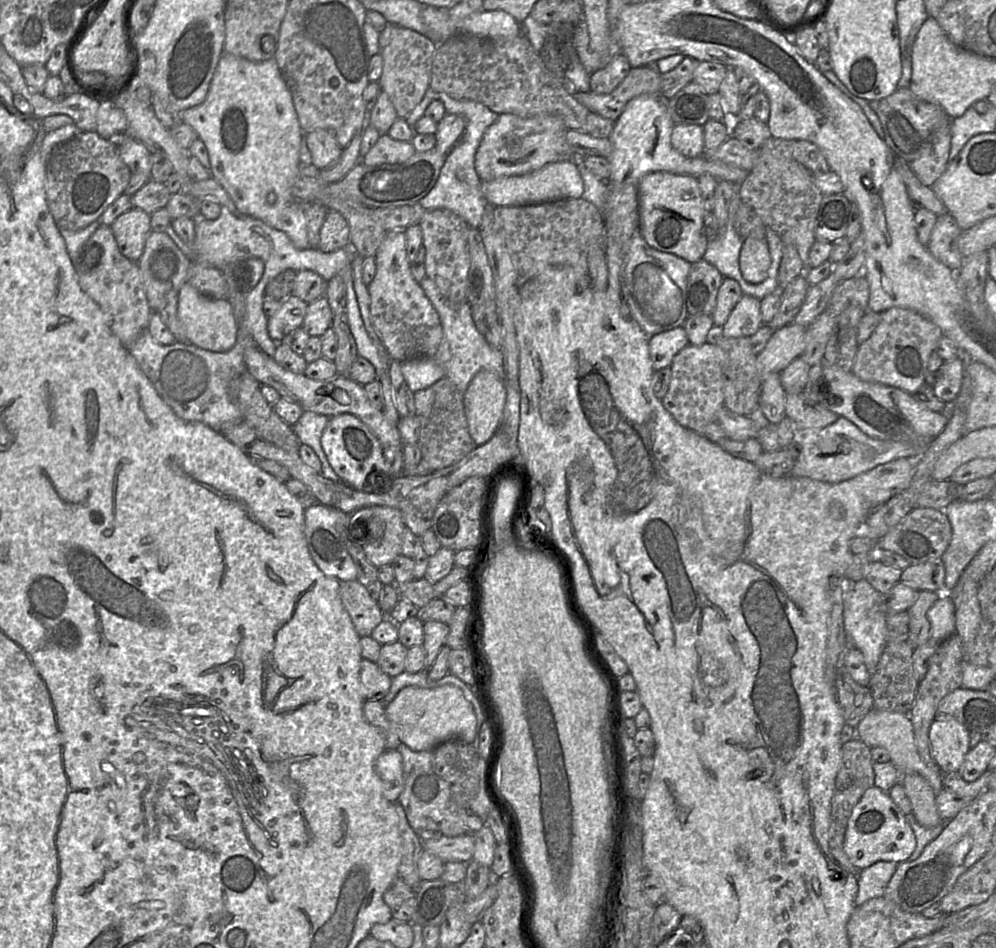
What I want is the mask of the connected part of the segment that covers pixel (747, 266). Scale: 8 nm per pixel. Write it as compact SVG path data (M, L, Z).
M754 237L746 238L740 252L739 263L746 281L752 284L764 281L771 265L767 241Z

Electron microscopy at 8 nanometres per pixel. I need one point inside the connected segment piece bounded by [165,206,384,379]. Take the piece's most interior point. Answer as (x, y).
(231, 237)

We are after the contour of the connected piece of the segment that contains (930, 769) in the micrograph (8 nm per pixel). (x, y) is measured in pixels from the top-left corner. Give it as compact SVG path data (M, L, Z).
M872 709L858 723L857 733L858 738L870 748L883 747L888 751L890 761L901 774L901 778L903 774L916 773L928 781L935 794L944 788L942 771L936 764L935 766L925 764L918 753L913 725L908 714Z

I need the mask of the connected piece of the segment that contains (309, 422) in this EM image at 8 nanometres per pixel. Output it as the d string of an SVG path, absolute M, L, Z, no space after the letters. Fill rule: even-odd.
M304 411L299 420L292 425L293 432L302 444L312 448L321 463L321 474L334 482L342 482L329 464L321 446L321 435L329 417L311 411Z

